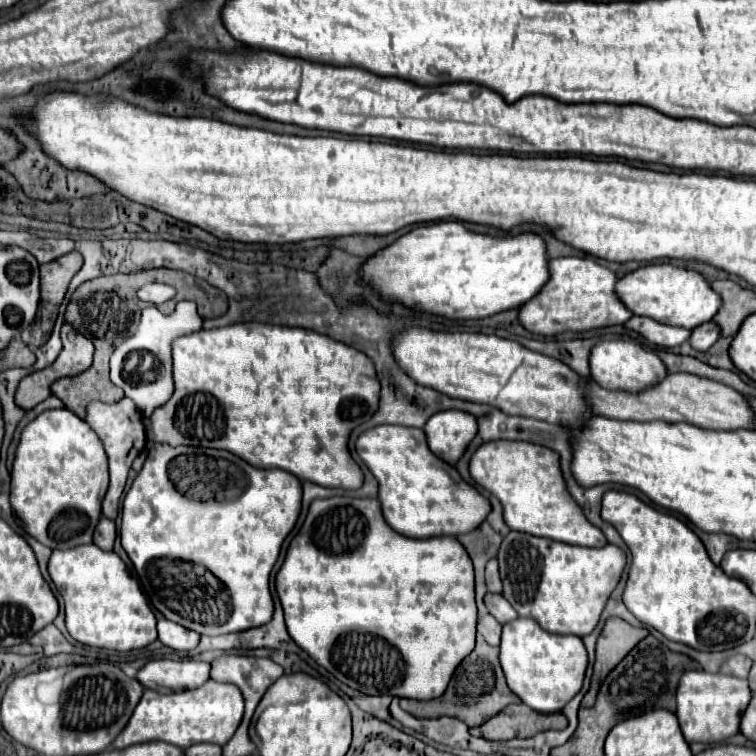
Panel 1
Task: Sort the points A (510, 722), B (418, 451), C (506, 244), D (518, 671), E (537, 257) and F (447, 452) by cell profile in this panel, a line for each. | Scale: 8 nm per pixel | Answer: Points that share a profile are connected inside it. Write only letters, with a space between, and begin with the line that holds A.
A
B
C E
D
F

